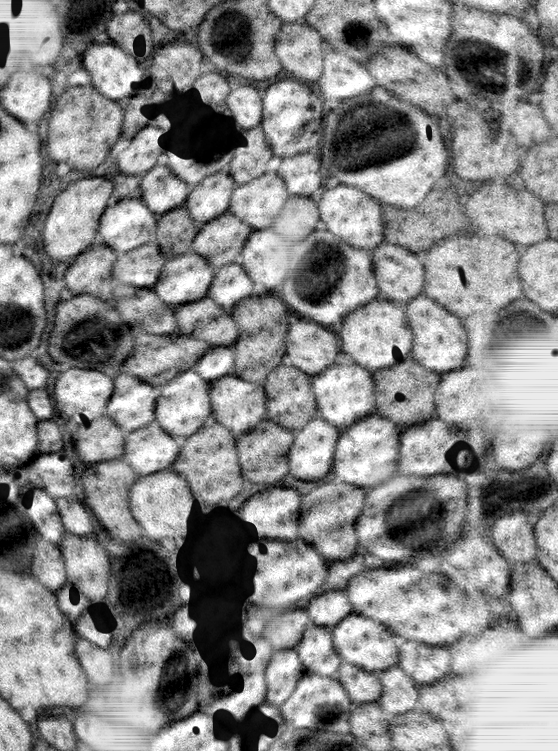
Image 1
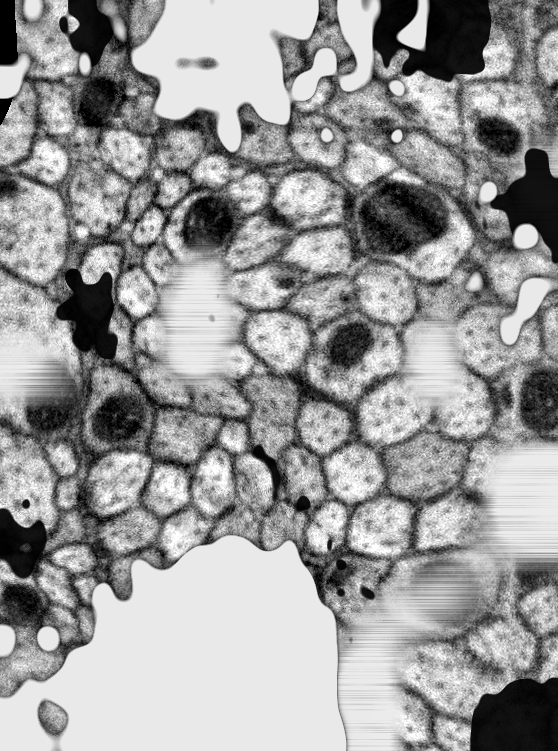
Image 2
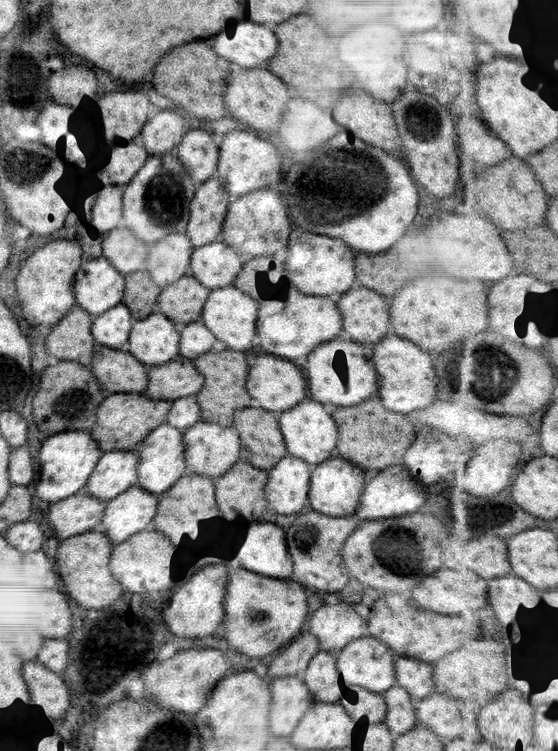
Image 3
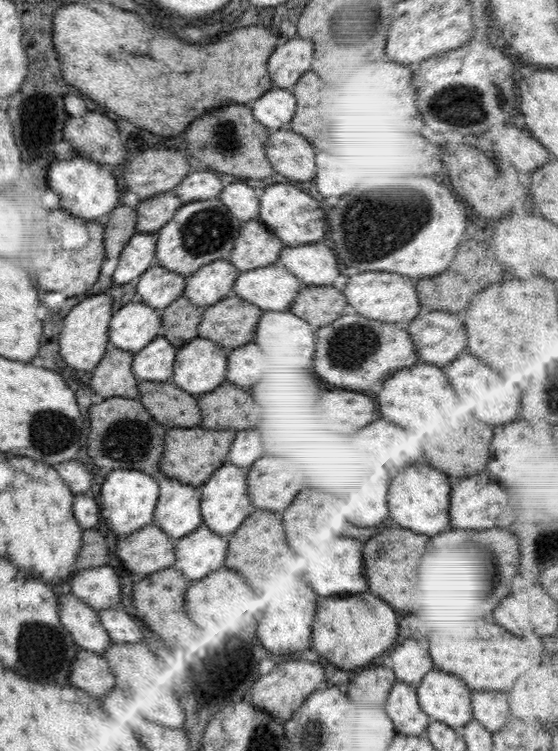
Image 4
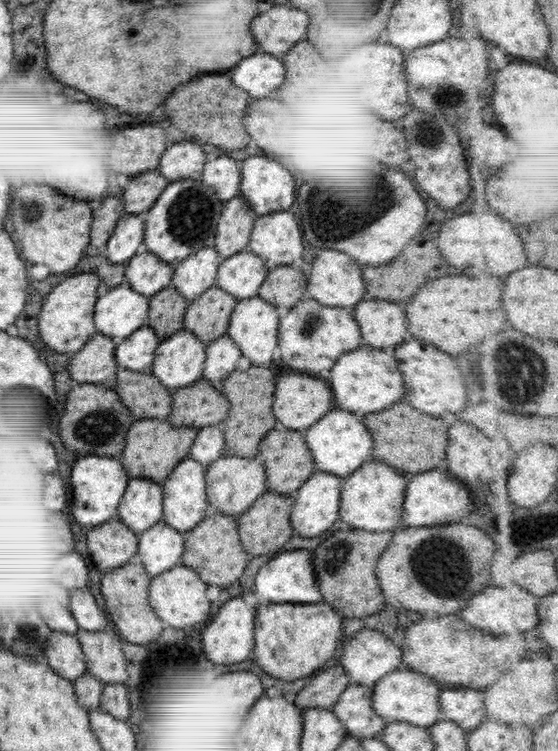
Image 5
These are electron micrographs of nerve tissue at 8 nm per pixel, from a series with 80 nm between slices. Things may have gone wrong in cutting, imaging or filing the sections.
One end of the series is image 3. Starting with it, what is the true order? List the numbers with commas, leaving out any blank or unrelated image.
3, 5, 2, 4, 1

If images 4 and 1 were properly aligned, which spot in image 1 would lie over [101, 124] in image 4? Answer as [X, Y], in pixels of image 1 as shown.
[135, 20]

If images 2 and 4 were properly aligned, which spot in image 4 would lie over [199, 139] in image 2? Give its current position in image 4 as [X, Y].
[173, 159]

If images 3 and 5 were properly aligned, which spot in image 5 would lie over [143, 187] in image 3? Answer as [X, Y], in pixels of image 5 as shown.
[162, 212]

